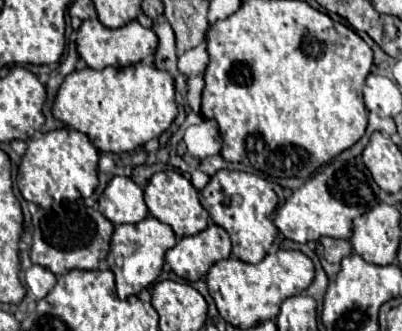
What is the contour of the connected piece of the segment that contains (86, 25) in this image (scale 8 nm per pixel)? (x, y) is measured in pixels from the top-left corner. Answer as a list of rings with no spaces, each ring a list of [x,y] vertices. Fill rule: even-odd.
[[[87,19],[77,31],[77,53],[91,69],[105,69],[111,65],[127,67],[139,63],[143,57],[151,55],[157,47],[157,35],[151,29],[141,27],[137,21],[131,21],[119,29],[109,29],[99,23],[99,19]]]

